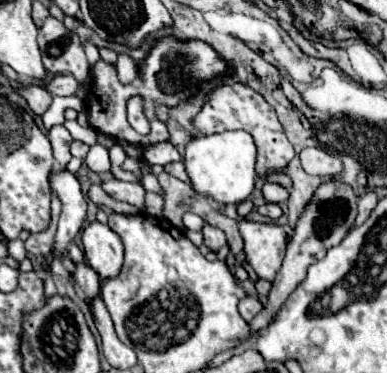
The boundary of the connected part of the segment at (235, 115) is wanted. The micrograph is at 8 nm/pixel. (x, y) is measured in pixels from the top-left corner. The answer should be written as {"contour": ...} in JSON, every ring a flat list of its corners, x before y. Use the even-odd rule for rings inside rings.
{"contour":[[219,84,211,90,211,94,205,96,201,112,191,120,193,126,197,128,199,136,215,134,215,132,225,132,225,130,245,130,253,136,255,146,257,146,257,176,265,178,269,172,283,172,285,166,293,160,295,152,291,142,287,140,277,114,273,106,255,90,251,90,245,84]]}

